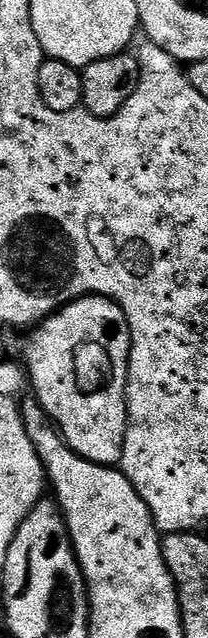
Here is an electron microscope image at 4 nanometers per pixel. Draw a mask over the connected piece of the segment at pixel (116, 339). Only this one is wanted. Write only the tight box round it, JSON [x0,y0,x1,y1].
[21,298,133,467]

